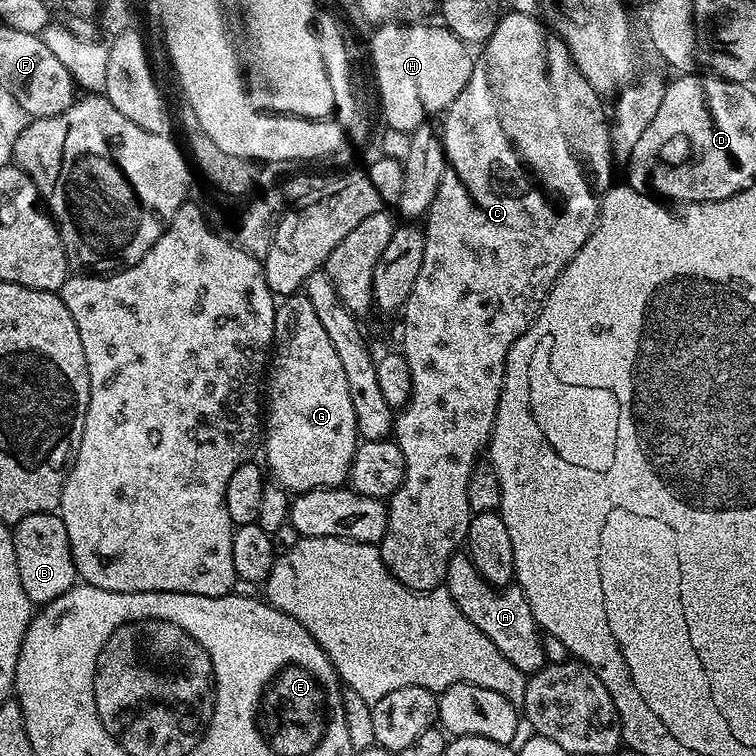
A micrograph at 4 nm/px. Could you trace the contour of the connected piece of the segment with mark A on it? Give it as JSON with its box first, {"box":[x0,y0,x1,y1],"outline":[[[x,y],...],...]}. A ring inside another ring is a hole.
{"box":[443,554,544,674],"outline":[[[457,554],[450,558],[450,566],[446,570],[446,578],[443,587],[447,588],[450,598],[498,646],[502,658],[510,662],[510,666],[518,666],[518,670],[525,674],[537,672],[544,667],[544,642],[542,639],[542,629],[536,623],[534,614],[530,610],[530,602],[526,602],[526,594],[519,586],[509,586],[503,590],[495,588],[474,566],[474,562],[467,554]]]}

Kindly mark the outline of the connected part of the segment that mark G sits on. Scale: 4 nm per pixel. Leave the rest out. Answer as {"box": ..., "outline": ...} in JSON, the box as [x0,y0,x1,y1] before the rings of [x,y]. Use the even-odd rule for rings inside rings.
{"box":[262,294,358,494],"outline":[[[302,294],[283,297],[277,303],[274,318],[273,349],[266,368],[266,423],[262,428],[262,448],[271,479],[290,494],[319,488],[339,488],[348,479],[348,471],[356,453],[358,433],[354,405],[350,403],[350,389],[346,386],[346,370],[338,358],[334,345],[322,327],[310,298]]]}

